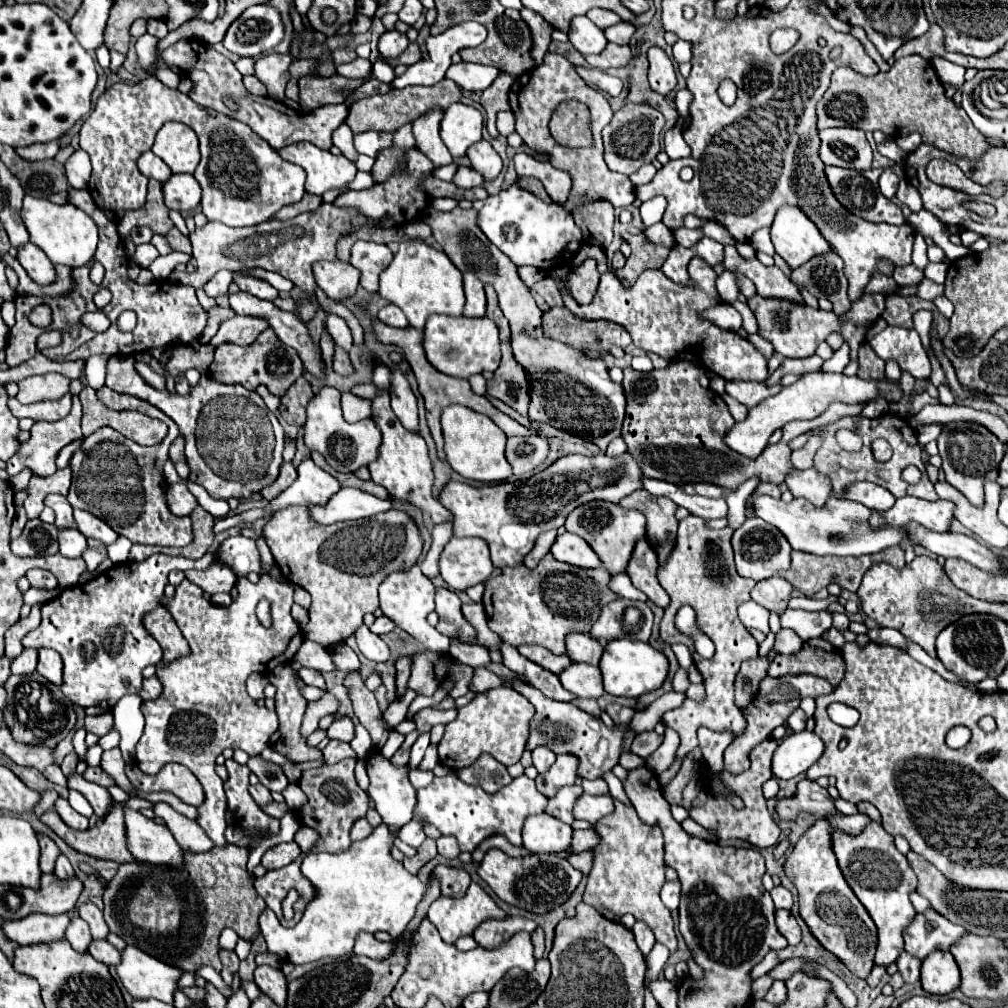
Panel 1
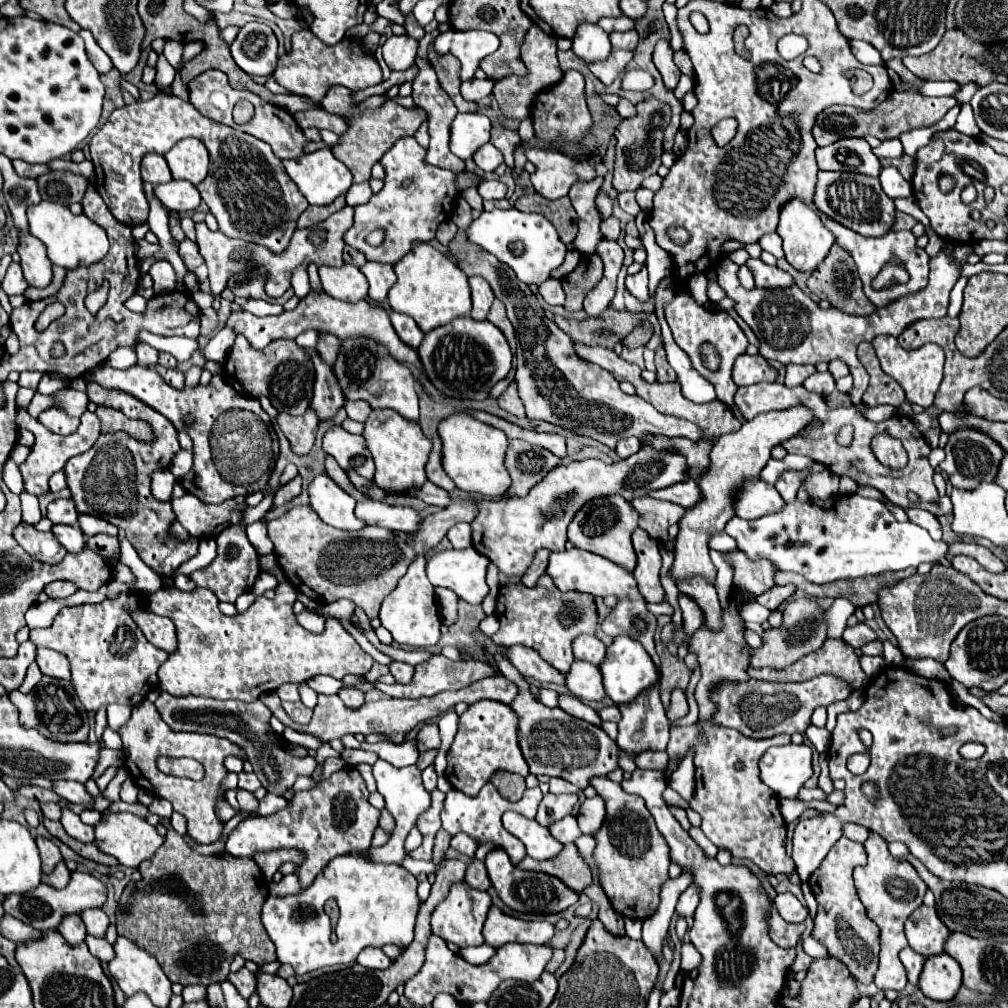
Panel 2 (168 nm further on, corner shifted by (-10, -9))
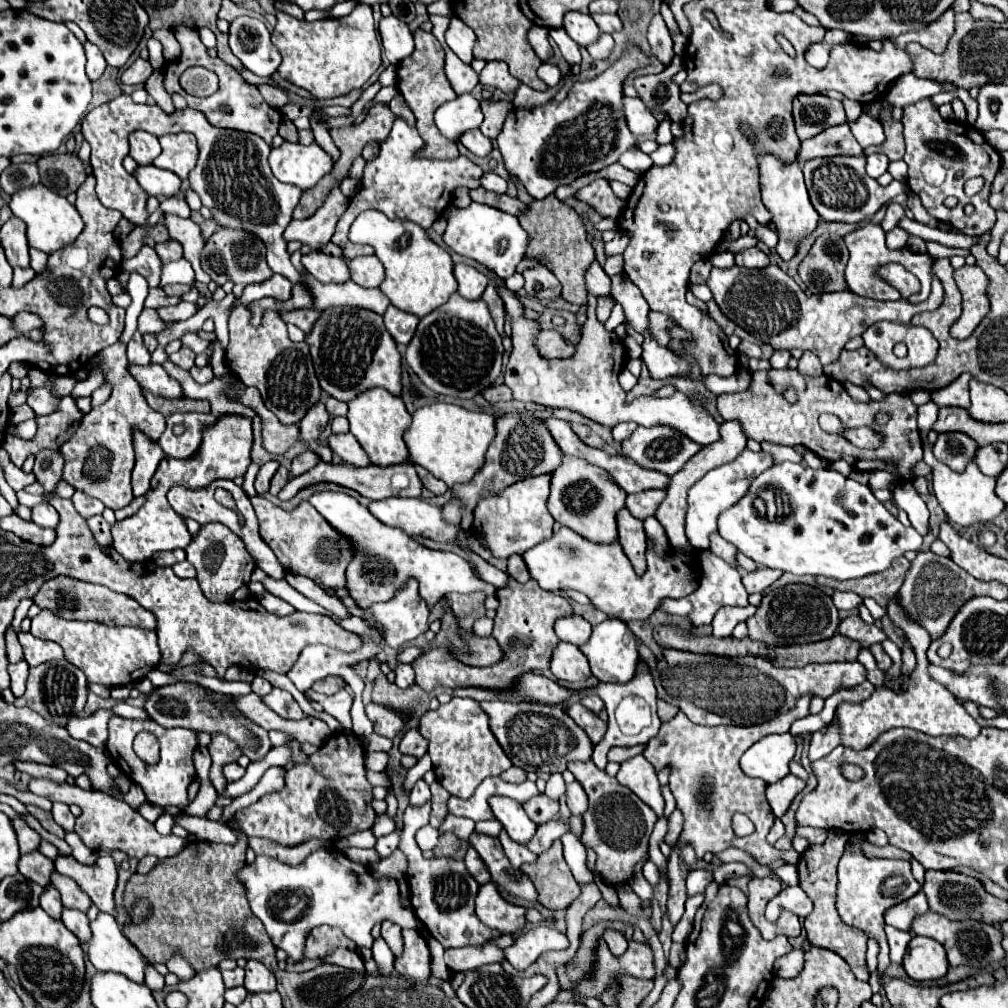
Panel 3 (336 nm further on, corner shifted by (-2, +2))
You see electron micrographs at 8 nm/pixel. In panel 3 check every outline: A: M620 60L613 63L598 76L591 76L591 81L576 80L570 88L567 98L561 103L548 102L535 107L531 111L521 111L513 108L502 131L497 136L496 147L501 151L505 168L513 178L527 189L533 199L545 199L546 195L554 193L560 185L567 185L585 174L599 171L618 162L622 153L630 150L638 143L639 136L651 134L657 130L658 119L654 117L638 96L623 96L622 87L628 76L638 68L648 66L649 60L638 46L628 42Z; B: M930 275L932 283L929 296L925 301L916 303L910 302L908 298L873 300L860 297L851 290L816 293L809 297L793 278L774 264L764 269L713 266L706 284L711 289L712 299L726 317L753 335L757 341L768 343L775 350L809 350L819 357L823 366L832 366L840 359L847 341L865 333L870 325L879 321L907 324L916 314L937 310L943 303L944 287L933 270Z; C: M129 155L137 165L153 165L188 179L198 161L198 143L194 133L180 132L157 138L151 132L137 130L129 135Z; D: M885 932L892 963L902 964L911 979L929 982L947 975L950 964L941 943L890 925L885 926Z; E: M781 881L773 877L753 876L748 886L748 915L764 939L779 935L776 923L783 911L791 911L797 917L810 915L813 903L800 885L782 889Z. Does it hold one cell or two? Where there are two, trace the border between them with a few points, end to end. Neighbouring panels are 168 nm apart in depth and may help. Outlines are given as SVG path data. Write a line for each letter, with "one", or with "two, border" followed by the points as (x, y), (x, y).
A: two, border (624, 96), (621, 99), (622, 115), (628, 130), (636, 138)
B: one
C: two, border (158, 138), (160, 153), (152, 161), (152, 164)
D: two, border (914, 935), (907, 945), (906, 952), (902, 958), (902, 964)
E: two, border (782, 890), (765, 906), (764, 915), (772, 923)

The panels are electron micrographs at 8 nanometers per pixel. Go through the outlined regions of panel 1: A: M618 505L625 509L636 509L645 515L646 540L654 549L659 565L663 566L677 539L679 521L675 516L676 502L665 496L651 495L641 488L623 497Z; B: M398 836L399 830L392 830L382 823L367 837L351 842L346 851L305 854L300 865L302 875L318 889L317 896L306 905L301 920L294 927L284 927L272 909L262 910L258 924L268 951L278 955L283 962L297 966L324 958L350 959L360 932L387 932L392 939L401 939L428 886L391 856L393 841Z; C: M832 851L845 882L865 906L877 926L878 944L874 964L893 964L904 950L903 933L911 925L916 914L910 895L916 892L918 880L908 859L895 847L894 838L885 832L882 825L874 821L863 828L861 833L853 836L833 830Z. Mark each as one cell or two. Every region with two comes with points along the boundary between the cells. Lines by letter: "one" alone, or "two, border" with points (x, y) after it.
A: one
B: one
C: one

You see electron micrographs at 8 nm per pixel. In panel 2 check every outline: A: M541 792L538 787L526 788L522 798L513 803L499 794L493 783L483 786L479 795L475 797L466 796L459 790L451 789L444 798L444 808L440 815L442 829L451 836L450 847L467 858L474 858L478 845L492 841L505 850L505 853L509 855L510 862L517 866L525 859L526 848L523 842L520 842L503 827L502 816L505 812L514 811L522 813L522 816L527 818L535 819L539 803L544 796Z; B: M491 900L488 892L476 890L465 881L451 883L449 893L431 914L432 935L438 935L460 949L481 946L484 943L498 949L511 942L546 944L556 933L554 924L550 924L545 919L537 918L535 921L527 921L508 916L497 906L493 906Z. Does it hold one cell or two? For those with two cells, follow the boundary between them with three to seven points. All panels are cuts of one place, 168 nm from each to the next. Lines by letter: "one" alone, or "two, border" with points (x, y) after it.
A: two, border (451, 837), (458, 832), (468, 833), (478, 844)
B: two, border (491, 904), (481, 928), (485, 942)

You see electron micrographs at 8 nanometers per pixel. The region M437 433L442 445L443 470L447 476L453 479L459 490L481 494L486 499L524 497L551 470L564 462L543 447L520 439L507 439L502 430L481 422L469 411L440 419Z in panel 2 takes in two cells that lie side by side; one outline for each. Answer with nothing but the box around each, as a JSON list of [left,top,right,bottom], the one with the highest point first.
[[437,411,511,499],[504,439,563,497]]

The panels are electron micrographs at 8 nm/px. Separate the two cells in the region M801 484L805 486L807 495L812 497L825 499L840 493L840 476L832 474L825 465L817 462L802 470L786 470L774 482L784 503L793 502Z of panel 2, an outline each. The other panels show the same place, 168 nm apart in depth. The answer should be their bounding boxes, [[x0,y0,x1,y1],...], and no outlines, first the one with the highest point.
[[774,462,826,503],[802,469,840,498]]

